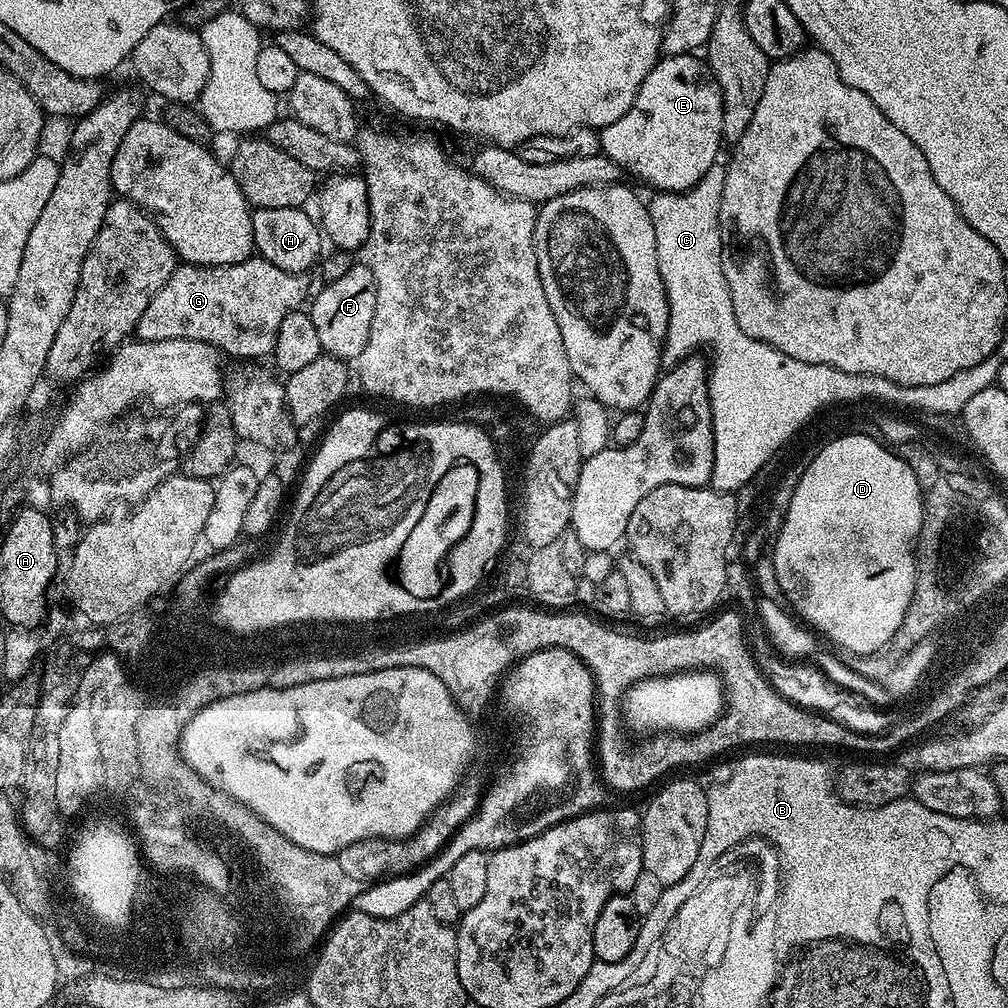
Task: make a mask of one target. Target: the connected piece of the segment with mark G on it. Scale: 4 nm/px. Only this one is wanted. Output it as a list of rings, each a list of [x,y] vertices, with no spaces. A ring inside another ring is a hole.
[[[259,258],[213,268],[181,263],[170,274],[166,286],[150,298],[150,306],[142,310],[134,332],[139,339],[150,342],[206,342],[219,348],[225,357],[268,358],[272,356],[282,318],[297,311],[303,305],[300,303],[309,299],[308,278],[298,272],[278,270],[278,266]]]

